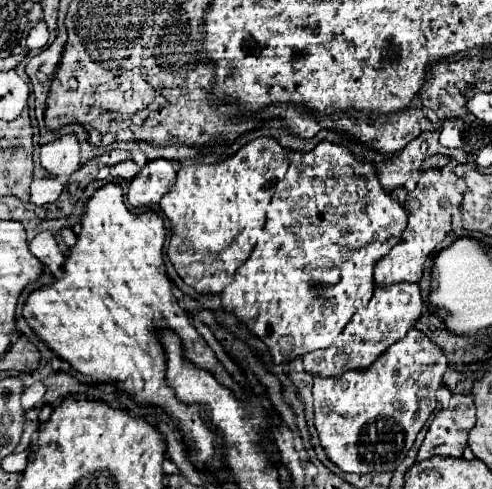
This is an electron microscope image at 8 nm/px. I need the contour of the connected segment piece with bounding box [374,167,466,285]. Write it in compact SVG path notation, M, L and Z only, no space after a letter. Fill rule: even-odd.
M430 167L424 169L420 175L420 181L414 191L406 197L406 211L408 211L408 227L402 233L400 241L392 247L392 253L384 255L374 265L374 281L376 285L392 285L400 281L420 281L424 263L430 253L440 249L440 243L450 233L450 219L452 211L460 207L464 199L466 183L462 177L458 177L454 171L442 167Z

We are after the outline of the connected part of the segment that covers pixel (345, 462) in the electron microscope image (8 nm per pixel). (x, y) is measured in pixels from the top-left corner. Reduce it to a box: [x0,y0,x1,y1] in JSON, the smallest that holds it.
[314,329,448,473]

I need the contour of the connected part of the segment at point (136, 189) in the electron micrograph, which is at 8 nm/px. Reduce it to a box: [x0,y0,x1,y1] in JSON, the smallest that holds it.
[128,159,176,207]

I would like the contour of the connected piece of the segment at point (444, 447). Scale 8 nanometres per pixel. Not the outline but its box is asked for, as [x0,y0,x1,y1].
[418,393,476,461]

